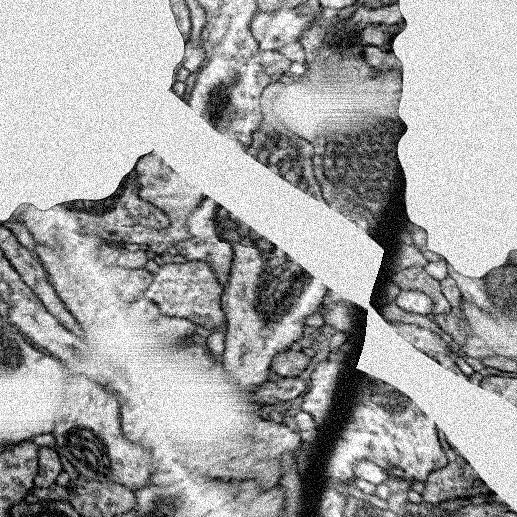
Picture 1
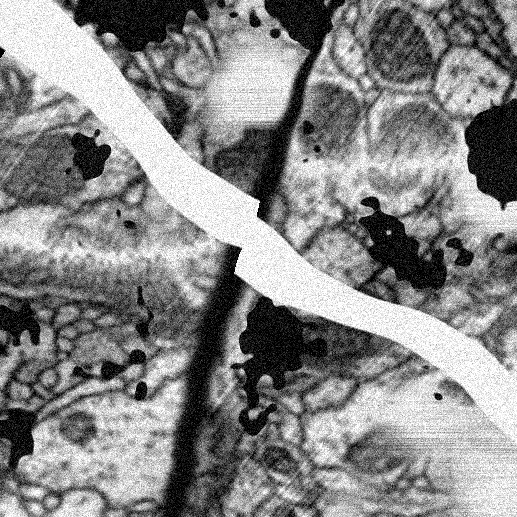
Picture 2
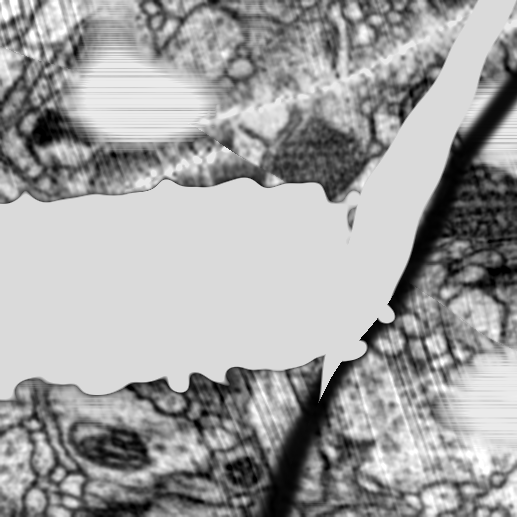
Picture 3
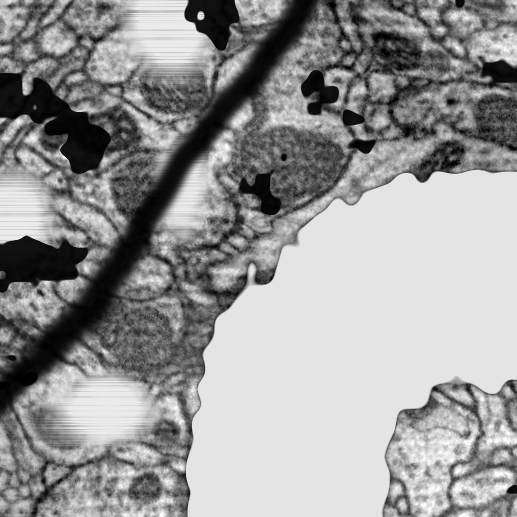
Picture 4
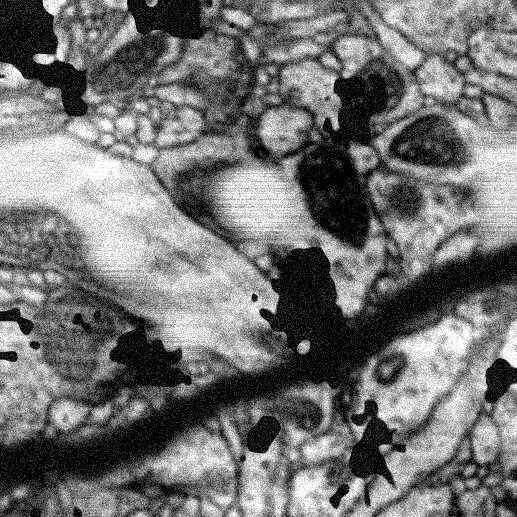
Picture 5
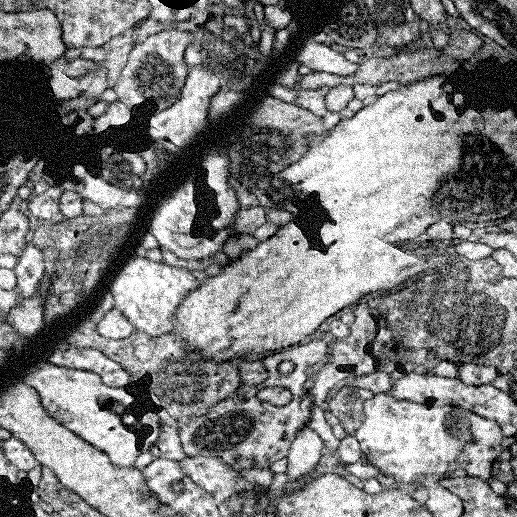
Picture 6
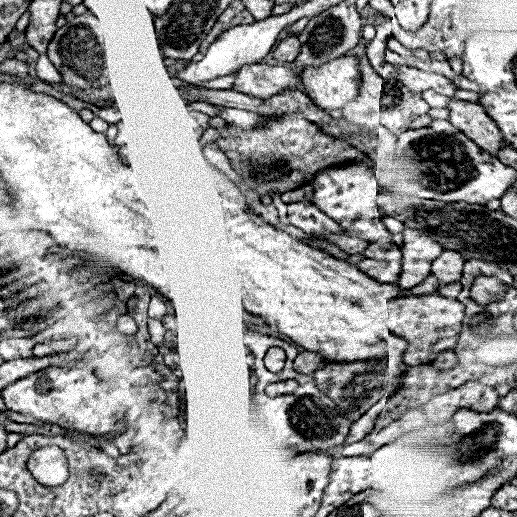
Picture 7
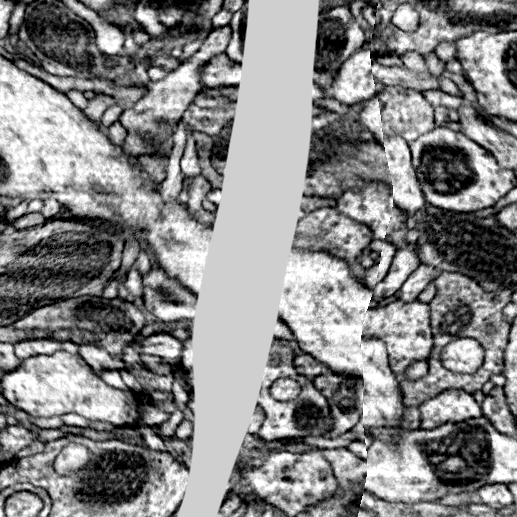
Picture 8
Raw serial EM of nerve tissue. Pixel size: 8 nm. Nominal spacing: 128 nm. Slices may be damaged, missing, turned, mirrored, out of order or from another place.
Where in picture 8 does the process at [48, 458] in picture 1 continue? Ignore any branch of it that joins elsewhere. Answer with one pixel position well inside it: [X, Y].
[496, 496]

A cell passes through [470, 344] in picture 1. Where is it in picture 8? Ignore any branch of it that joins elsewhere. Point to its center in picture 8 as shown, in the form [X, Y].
[2, 356]

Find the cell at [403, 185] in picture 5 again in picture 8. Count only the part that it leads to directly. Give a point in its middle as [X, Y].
[404, 262]

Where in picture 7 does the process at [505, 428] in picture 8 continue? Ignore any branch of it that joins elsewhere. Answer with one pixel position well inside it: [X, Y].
[516, 399]

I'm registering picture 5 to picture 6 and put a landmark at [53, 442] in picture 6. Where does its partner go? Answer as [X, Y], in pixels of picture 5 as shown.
[445, 425]

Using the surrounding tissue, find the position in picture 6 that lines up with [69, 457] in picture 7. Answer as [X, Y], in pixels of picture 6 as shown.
[426, 487]

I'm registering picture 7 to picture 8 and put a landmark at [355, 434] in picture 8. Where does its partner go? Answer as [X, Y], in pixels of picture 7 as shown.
[349, 439]

